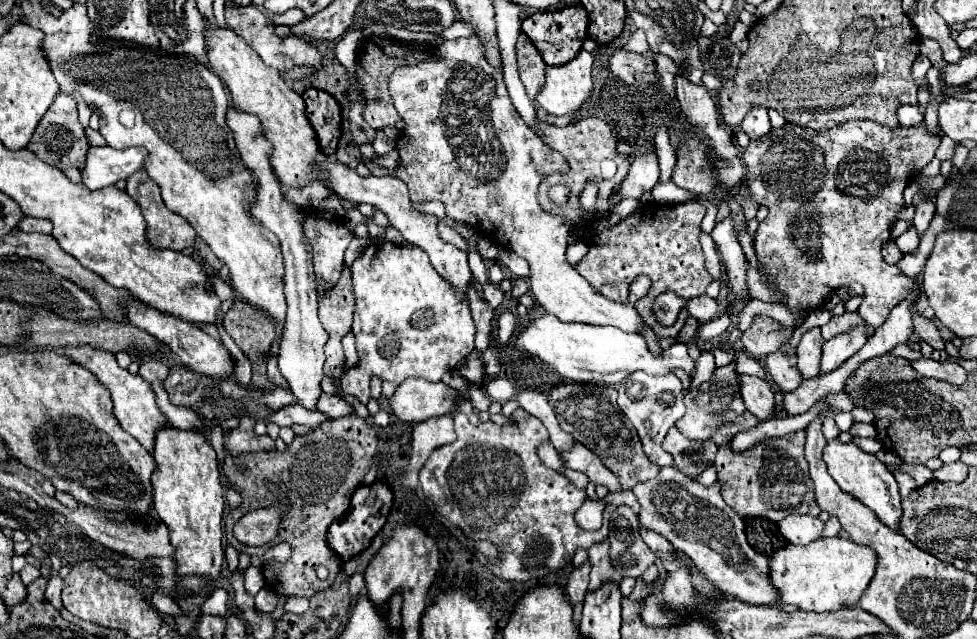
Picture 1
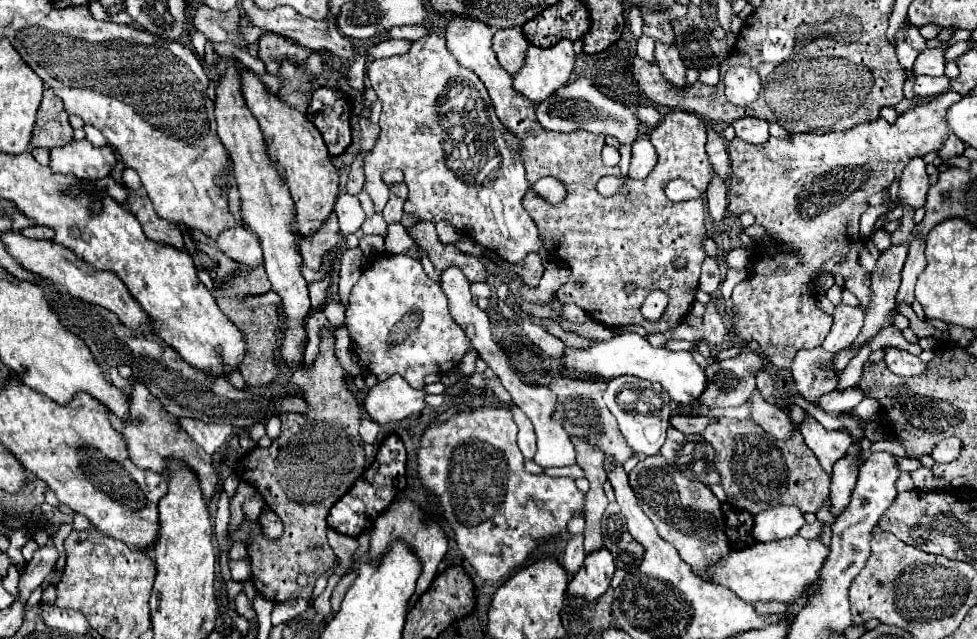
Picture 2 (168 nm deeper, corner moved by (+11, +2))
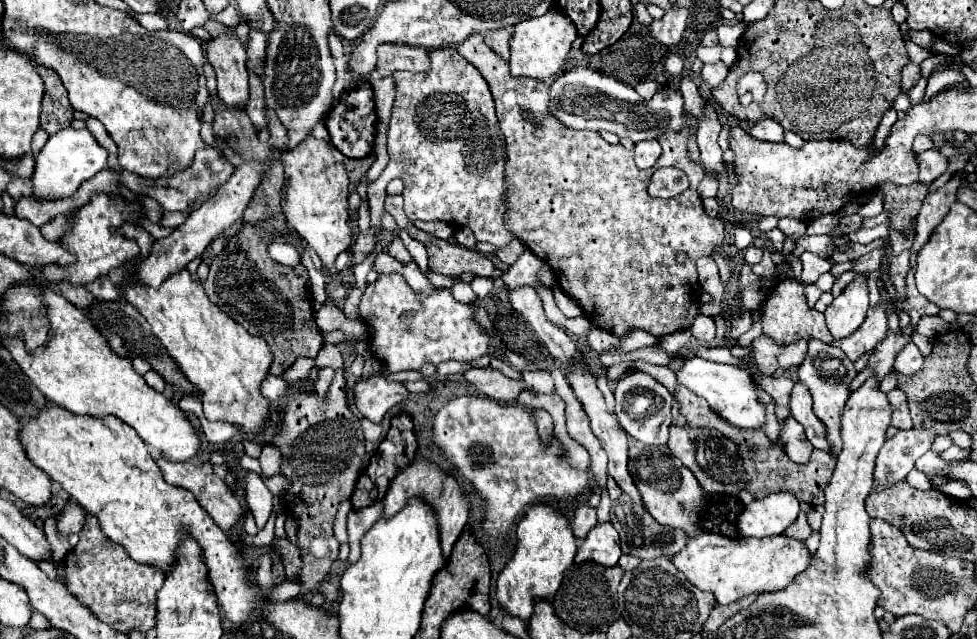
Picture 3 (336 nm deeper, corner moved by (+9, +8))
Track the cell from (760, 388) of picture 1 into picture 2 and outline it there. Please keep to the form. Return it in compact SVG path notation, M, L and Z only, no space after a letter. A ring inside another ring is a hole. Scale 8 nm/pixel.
M759 390L751 394L747 404L751 408L751 420L757 422L767 434L771 434L773 438L789 438L789 434L793 432L793 424L783 408L769 404Z

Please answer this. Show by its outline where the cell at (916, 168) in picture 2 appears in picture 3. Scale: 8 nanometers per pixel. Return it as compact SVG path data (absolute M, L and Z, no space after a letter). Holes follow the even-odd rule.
M931 148L919 154L917 160L919 160L919 180L921 182L929 184L947 170L947 158L937 148Z

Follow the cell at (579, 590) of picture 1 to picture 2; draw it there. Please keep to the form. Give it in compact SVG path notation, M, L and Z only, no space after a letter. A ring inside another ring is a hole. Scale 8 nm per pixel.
M573 536L565 548L565 554L563 554L563 568L569 572L569 576L577 574L577 570L581 568L585 560L585 552L583 552L583 536Z

